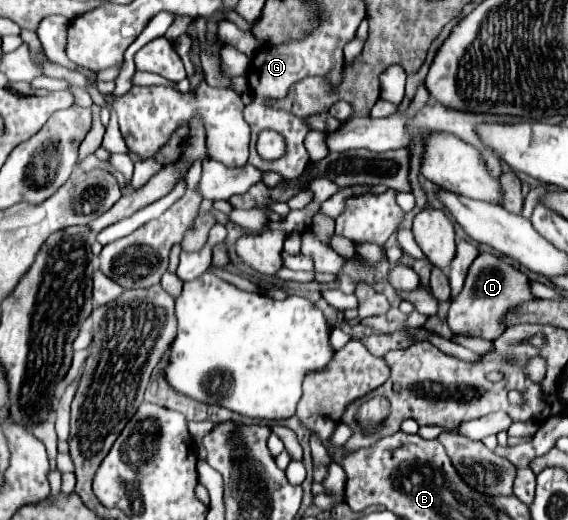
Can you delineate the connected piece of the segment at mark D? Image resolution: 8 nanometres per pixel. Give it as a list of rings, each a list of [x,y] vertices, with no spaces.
[[[482,253],[480,259],[474,261],[474,267],[470,267],[470,273],[466,277],[466,287],[462,293],[452,301],[450,313],[448,313],[448,325],[454,335],[468,333],[472,337],[484,337],[484,339],[496,339],[502,331],[502,317],[518,307],[520,303],[532,299],[528,279],[522,271],[514,269],[510,263],[490,255]]]

